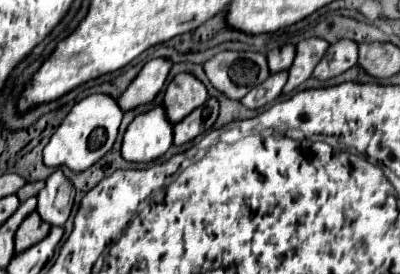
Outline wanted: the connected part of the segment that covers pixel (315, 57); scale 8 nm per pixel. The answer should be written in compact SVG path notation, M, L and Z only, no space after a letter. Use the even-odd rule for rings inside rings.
M308 37L296 45L296 59L288 71L290 77L284 87L284 93L294 91L300 83L304 83L312 75L314 67L320 63L320 59L328 51L328 47L330 47L330 43L320 37Z

